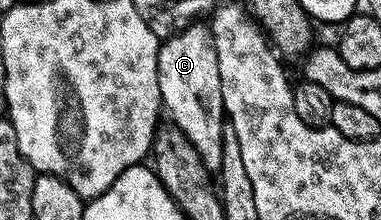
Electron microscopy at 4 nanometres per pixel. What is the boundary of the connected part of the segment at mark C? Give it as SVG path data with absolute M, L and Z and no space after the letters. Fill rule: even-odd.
M191 24L179 30L169 38L163 39L158 52L158 88L163 109L170 117L171 125L177 126L194 144L202 164L209 172L219 171L224 155L224 127L226 115L222 104L222 80L218 77L218 52L214 48L211 29L207 25Z

